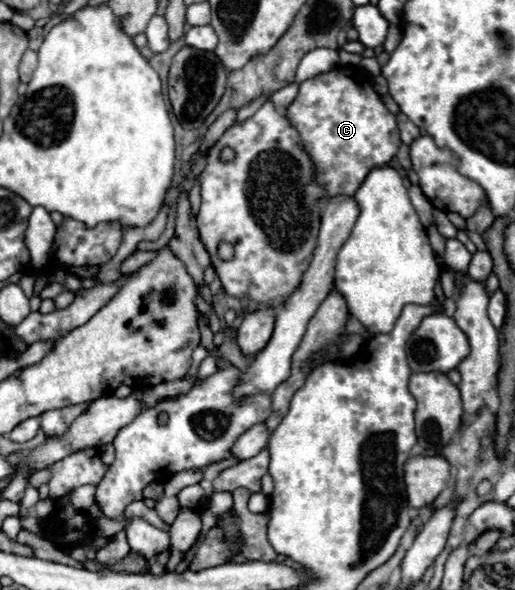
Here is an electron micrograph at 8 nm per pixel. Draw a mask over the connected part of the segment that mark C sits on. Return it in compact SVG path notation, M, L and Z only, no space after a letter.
M338 67L302 81L298 97L286 109L286 115L290 123L298 129L304 149L310 153L312 163L318 169L318 181L326 185L326 197L354 195L364 183L366 175L376 167L388 165L402 143L396 117L384 107L382 99L372 87L372 77L360 67Z

